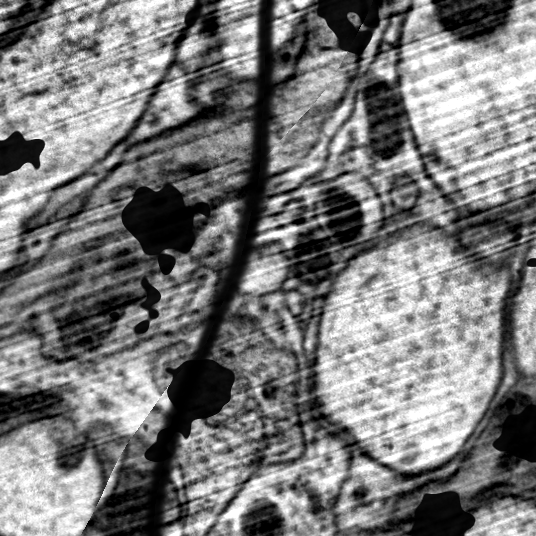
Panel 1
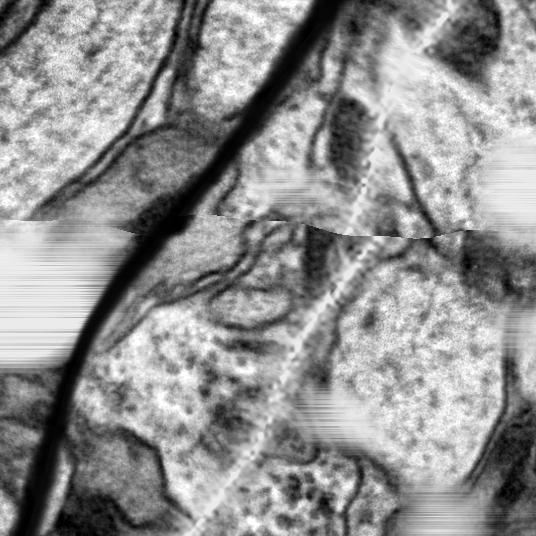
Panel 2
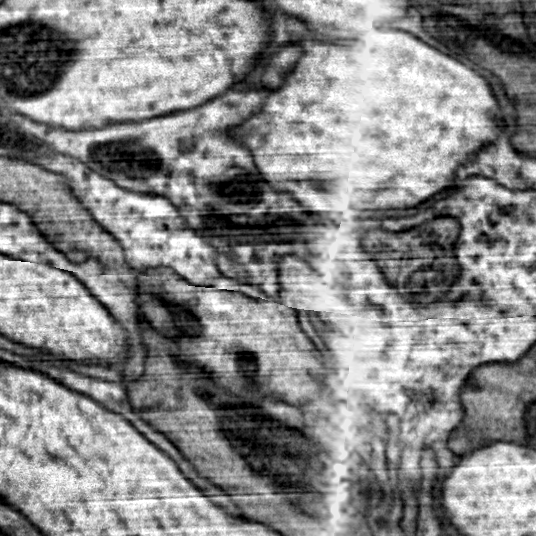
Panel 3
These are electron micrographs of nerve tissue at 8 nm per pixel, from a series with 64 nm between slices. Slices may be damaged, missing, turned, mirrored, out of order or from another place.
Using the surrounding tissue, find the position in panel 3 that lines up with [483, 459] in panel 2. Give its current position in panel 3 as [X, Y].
[456, 57]

